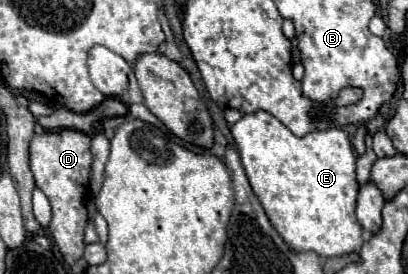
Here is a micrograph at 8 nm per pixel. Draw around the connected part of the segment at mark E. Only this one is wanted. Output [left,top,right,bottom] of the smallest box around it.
[231,111,363,257]

